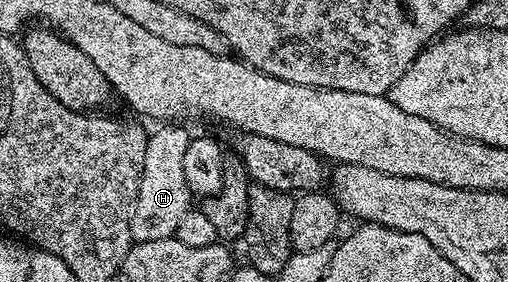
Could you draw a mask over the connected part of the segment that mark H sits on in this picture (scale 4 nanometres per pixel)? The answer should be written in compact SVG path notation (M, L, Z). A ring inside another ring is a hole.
M163 124L160 130L151 130L147 147L145 148L145 168L141 176L141 184L137 192L137 200L131 217L131 236L135 242L148 242L149 240L165 240L173 238L177 232L177 224L181 224L181 216L193 209L193 195L189 184L185 184L185 148L189 148L192 135L187 134L186 125Z

